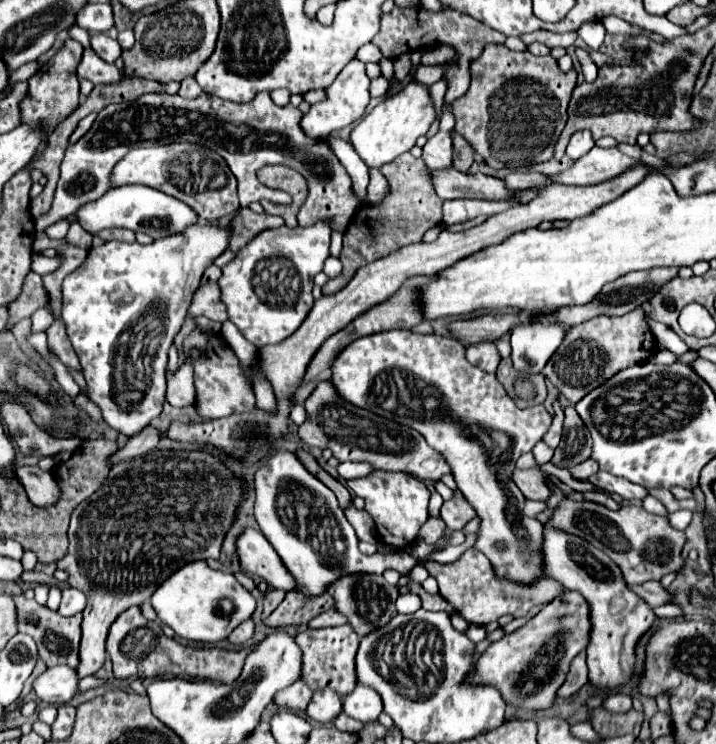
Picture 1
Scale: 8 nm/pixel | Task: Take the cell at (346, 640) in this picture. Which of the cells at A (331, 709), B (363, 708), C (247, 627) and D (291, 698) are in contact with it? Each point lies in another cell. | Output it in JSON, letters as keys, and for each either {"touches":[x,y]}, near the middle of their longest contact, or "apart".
{"A":{"touches":[331,689]},"B":{"touches":[351,690]},"C":"apart","D":{"touches":[306,684]}}

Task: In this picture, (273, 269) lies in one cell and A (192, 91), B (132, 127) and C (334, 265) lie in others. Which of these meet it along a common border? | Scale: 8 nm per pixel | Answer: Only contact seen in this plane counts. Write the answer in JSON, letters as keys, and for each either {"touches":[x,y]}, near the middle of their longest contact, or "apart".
{"A":"apart","B":{"touches":[318,221]},"C":{"touches":[324,261]}}

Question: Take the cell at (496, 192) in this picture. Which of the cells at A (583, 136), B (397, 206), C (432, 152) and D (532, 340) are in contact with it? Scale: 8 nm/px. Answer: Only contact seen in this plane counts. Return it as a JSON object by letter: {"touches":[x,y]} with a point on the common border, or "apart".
{"A":"apart","B":{"touches":[433,187]},"C":{"touches":[441,168]},"D":"apart"}

